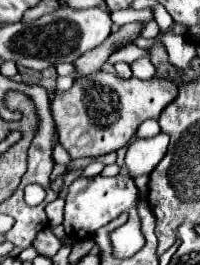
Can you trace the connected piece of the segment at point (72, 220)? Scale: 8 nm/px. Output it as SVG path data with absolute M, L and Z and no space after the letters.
M80 176L66 196L66 210L64 210L64 228L66 234L74 240L90 238L98 228L106 226L110 220L120 216L122 212L134 212L134 200L138 200L138 188L130 176L114 176L114 178L84 178Z

